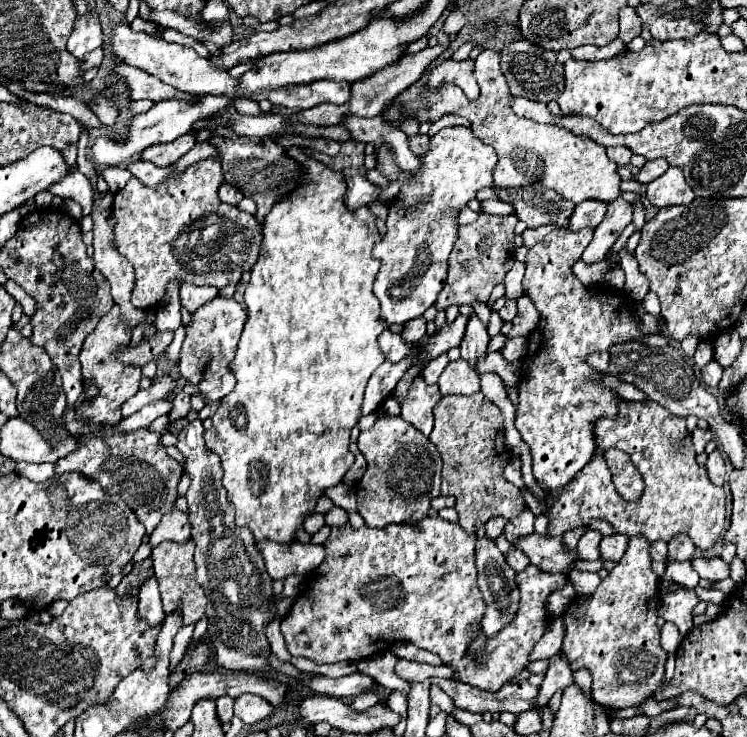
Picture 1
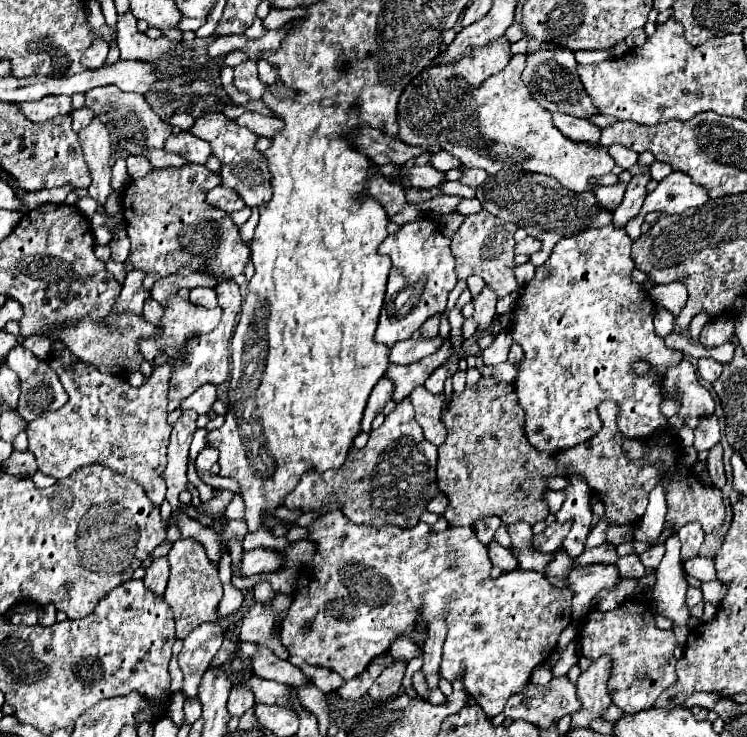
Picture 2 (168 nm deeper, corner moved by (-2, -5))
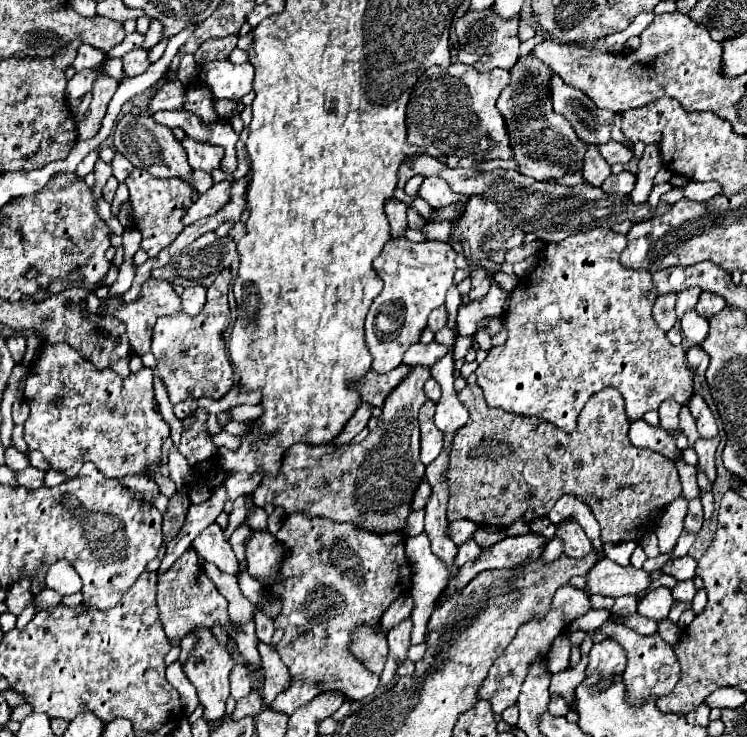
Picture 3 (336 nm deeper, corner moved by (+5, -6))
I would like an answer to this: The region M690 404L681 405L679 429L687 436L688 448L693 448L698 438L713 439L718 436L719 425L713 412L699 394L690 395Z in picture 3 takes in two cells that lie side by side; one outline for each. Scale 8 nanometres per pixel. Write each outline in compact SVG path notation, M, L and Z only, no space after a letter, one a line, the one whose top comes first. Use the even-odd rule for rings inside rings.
M699 394L690 395L690 404L687 405L692 417L696 420L696 429L702 439L713 439L718 436L719 425L716 423L713 412Z
M681 405L679 414L679 429L687 436L688 448L693 448L697 439L700 438L696 429L696 420L692 417L689 409L685 405Z

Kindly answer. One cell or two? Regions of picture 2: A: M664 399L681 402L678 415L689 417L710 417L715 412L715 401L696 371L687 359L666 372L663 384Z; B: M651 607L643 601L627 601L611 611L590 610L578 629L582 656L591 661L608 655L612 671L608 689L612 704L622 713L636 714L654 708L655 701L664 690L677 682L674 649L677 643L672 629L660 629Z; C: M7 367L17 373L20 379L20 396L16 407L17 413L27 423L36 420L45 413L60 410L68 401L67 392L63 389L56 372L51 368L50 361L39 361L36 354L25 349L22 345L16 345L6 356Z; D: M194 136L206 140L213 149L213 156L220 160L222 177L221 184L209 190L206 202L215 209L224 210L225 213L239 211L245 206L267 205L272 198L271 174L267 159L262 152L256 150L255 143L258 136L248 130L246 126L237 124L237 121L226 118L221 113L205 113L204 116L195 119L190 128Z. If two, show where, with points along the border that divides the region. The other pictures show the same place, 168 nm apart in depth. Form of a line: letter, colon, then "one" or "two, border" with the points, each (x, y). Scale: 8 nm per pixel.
A: one
B: one
C: one
D: two, border (220, 184), (230, 187), (246, 205)

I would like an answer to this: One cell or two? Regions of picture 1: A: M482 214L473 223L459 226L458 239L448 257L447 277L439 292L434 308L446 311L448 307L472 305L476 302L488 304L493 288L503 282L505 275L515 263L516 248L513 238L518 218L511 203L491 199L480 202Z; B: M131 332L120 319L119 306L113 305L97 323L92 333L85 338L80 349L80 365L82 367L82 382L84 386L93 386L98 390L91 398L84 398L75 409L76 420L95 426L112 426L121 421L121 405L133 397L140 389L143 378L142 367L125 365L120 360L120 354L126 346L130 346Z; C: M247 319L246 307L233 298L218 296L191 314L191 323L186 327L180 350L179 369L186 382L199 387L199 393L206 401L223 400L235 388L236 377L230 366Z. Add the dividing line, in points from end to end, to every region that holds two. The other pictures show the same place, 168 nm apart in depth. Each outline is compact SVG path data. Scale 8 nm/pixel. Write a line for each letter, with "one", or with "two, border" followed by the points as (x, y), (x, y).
A: two, border (482, 213), (498, 214), (514, 214)
B: one
C: one

